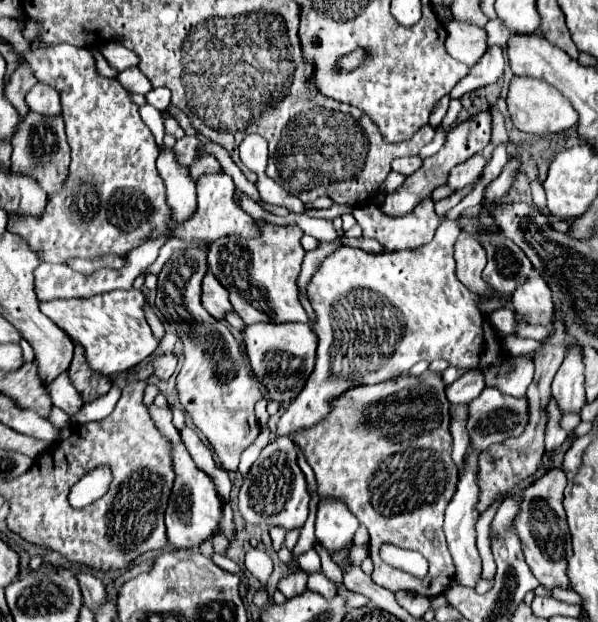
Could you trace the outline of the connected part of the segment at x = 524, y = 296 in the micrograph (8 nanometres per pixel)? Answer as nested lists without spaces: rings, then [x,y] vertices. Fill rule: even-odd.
[[[530,275],[526,283],[522,283],[512,295],[514,309],[526,317],[534,325],[550,325],[550,313],[554,313],[554,301],[550,295],[548,283],[538,275]]]

